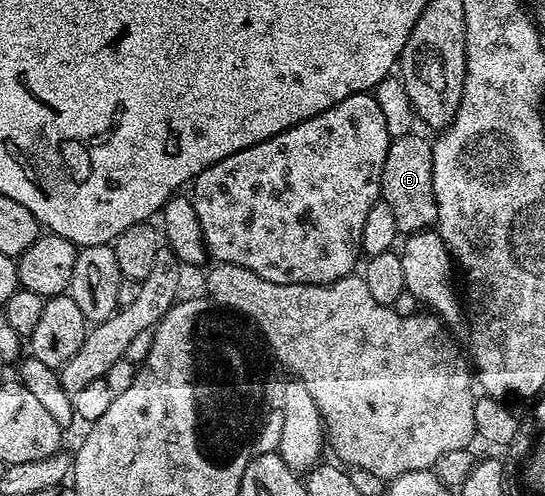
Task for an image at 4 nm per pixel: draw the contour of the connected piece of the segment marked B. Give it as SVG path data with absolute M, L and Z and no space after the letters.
M412 133L392 138L385 157L379 186L381 202L389 205L389 209L393 209L397 229L404 236L432 230L439 222L437 201L433 193L432 140L419 134Z

